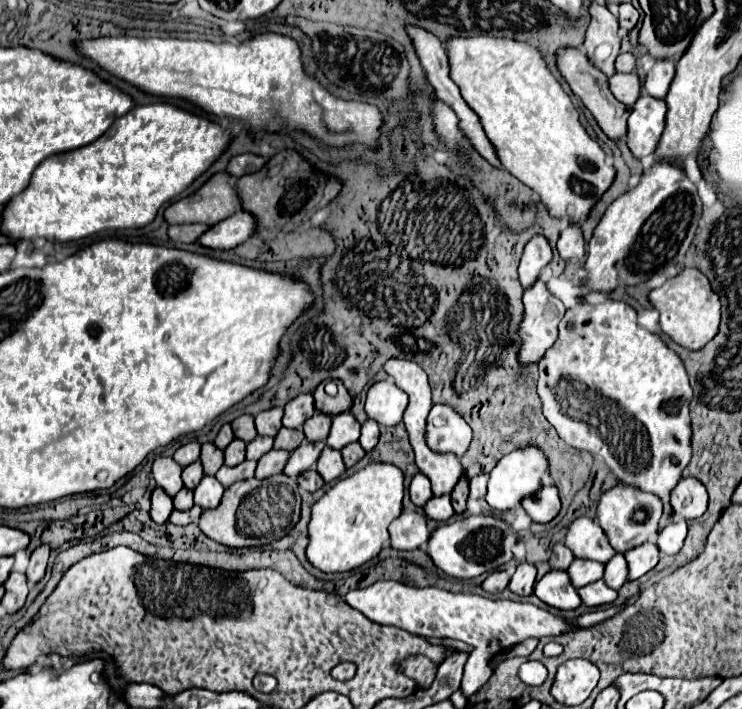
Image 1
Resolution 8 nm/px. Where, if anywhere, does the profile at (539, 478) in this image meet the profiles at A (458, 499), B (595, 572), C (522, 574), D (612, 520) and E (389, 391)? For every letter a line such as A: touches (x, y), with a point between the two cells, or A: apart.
A: touches (468, 487)
B: apart
C: apart
D: apart
E: apart

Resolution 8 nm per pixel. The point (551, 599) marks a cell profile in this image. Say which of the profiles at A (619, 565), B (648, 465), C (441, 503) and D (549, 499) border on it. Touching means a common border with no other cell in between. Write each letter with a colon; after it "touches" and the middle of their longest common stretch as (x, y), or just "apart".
A: apart
B: apart
C: apart
D: apart

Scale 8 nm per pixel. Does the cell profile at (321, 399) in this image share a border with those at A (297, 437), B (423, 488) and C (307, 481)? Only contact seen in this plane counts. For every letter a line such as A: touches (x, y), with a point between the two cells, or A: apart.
A: apart
B: apart
C: apart

